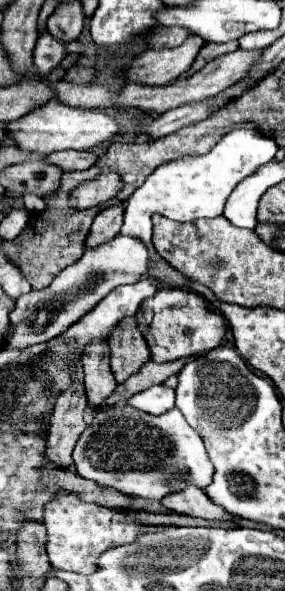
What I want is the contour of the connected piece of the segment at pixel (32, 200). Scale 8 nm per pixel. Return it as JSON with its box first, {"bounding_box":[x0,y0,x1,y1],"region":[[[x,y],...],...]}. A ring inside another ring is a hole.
{"bounding_box":[23,193,45,213],"region":[[[33,193],[23,195],[23,201],[25,201],[25,209],[29,213],[41,213],[43,207],[45,207],[45,199],[39,197],[39,195],[33,195]]]}

